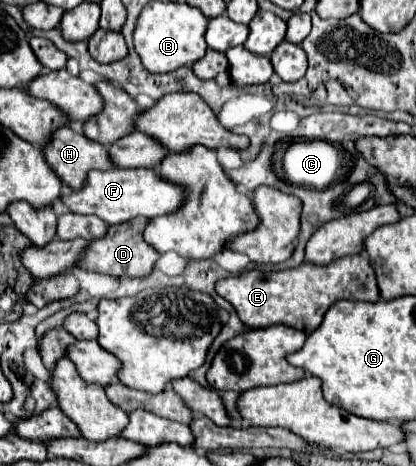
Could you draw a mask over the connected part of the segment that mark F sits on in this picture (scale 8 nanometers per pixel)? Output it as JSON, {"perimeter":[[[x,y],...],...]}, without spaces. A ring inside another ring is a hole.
{"perimeter":[[[114,167],[110,171],[90,171],[88,181],[84,189],[70,191],[62,197],[62,203],[82,215],[98,215],[108,225],[124,223],[134,217],[158,217],[158,215],[170,215],[178,211],[182,201],[186,199],[184,187],[172,185],[166,179],[162,179],[154,169],[120,169]]]}

